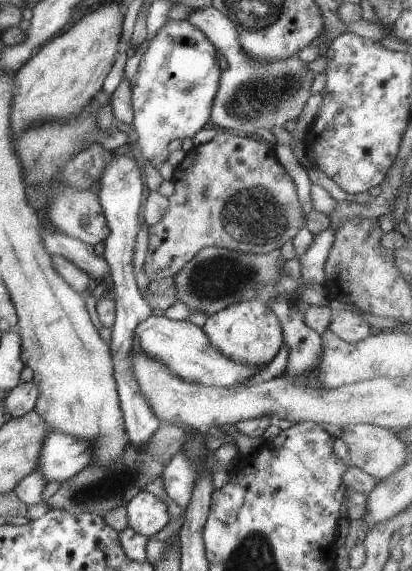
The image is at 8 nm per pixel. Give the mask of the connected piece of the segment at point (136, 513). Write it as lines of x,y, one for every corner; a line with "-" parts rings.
140,491
125,505
127,525
147,538
168,523
168,507
157,496

